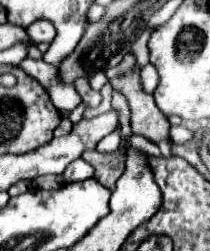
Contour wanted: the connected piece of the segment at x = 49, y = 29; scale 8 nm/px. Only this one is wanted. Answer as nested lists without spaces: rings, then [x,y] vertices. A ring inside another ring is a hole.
[[[48,20],[34,22],[34,24],[28,26],[26,30],[28,30],[28,34],[32,34],[32,40],[34,40],[34,42],[46,42],[46,44],[50,44],[50,42],[54,40],[54,36],[56,36],[56,28],[54,28],[52,22],[48,22]]]

